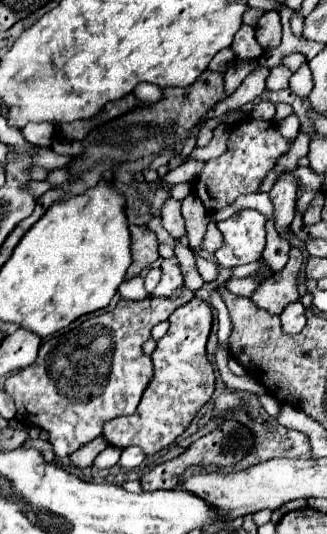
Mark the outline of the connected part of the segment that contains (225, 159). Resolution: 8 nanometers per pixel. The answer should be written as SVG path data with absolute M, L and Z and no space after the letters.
M245 120L233 126L227 152L221 158L205 162L201 176L195 182L195 194L201 198L207 212L217 212L229 204L233 204L239 196L259 192L265 176L277 166L277 160L289 152L293 146L291 140L283 138L273 122L265 120Z

